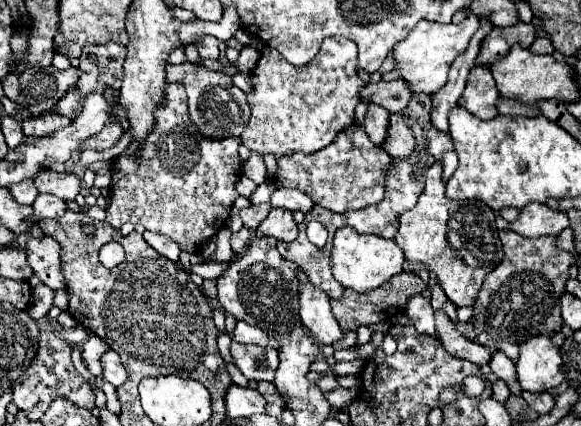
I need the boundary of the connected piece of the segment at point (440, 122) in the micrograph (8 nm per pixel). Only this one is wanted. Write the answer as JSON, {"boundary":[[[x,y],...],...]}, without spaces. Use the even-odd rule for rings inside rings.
{"boundary":[[[485,21],[485,25],[481,25],[481,29],[473,35],[473,41],[469,43],[469,49],[465,53],[461,53],[461,57],[457,57],[457,61],[453,61],[445,87],[441,87],[437,93],[431,95],[431,101],[433,101],[431,123],[433,123],[435,129],[439,129],[443,133],[449,133],[447,115],[457,105],[457,101],[459,101],[465,85],[467,85],[467,75],[475,67],[475,57],[479,53],[481,41],[491,31],[491,27],[493,25],[489,21]]]}

